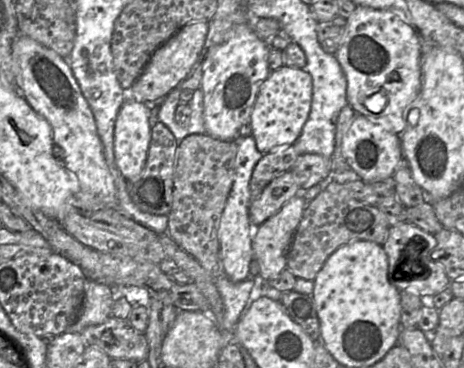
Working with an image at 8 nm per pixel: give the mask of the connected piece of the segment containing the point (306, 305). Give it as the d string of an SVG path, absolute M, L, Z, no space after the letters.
M294 290L281 294L280 303L289 317L315 342L320 342L320 322L312 295Z

